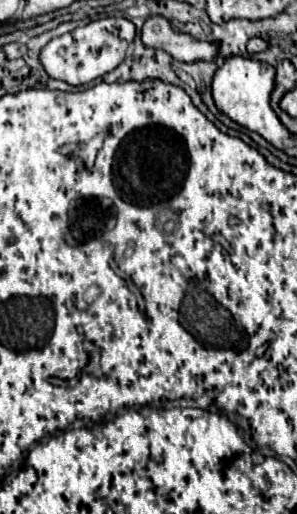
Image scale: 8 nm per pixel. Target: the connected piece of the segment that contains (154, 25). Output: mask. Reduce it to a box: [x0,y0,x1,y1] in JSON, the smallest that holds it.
[142,17,216,63]

